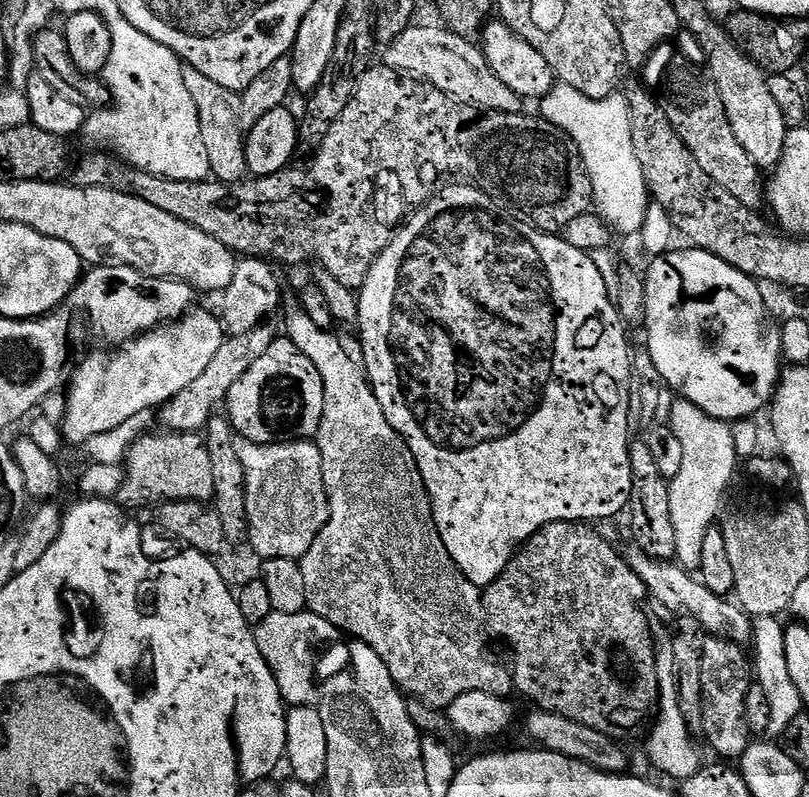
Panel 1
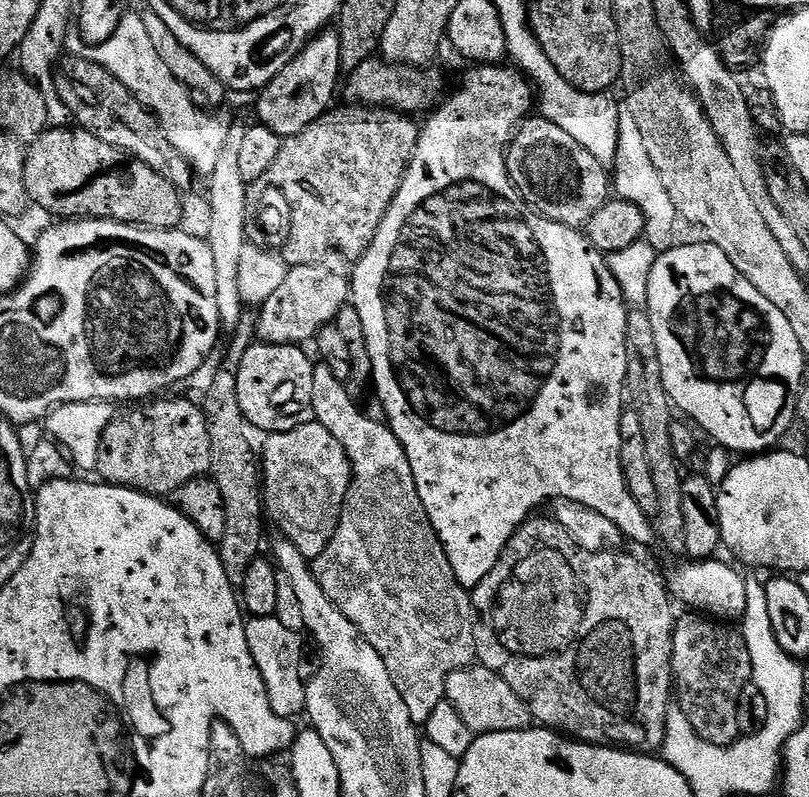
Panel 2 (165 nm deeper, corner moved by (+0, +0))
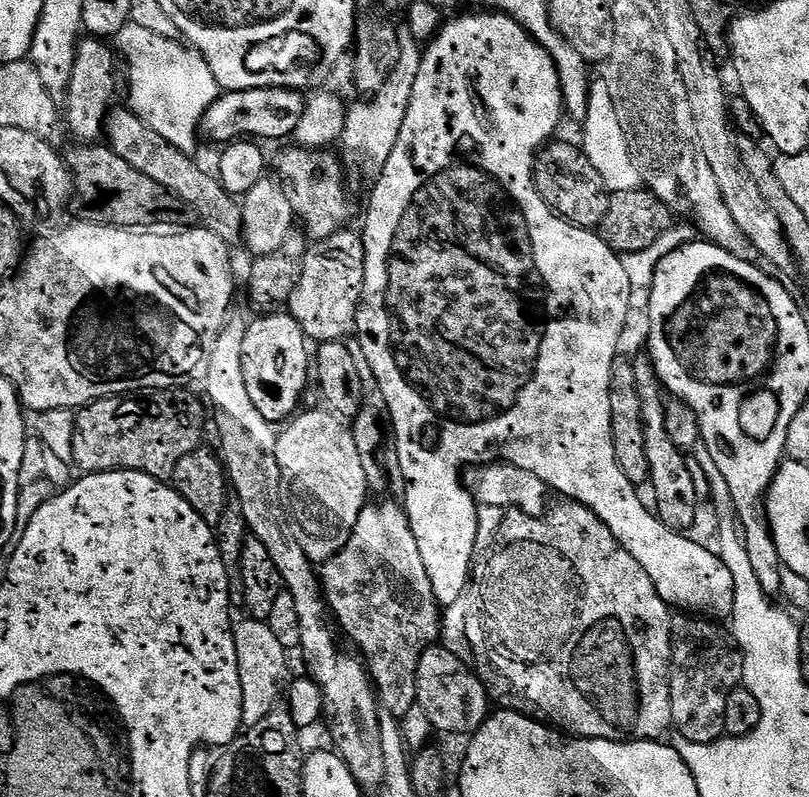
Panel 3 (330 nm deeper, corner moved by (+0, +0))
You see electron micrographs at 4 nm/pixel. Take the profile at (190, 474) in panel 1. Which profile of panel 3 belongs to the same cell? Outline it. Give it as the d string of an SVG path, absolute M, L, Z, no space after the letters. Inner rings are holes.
M183 388L149 390L95 400L75 413L71 463L81 473L144 472L155 480L171 477L174 466L196 448L204 436L204 410Z

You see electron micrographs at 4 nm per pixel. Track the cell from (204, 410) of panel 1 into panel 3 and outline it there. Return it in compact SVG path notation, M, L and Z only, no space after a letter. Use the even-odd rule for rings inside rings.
M350 228L335 232L330 238L315 243L309 249L307 258L303 262L300 282L290 294L286 305L287 315L293 316L302 326L305 337L316 344L337 343L343 341L355 331L357 310L360 307L361 292L365 282L365 246L363 237Z

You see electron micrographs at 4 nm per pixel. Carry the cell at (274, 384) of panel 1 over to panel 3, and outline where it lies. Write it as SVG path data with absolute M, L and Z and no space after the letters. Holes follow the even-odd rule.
M261 315L253 320L245 330L241 354L242 373L255 409L276 426L287 421L301 407L299 404L304 387L308 380L310 384L310 344L302 326L293 316Z

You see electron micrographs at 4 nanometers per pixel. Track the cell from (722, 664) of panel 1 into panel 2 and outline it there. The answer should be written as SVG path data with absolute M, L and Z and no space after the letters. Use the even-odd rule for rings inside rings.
M684 614L684 616L675 621L672 629L672 682L674 685L674 704L675 707L682 710L682 714L686 718L686 722L690 722L690 726L694 726L694 730L698 733L703 740L710 742L714 746L730 746L741 739L741 732L738 726L738 714L736 713L736 707L738 706L739 694L744 686L750 683L752 678L752 659L748 653L748 647L744 641L743 635L739 631L736 632L735 627L729 626L724 622L717 622L715 619L709 618L704 614Z

